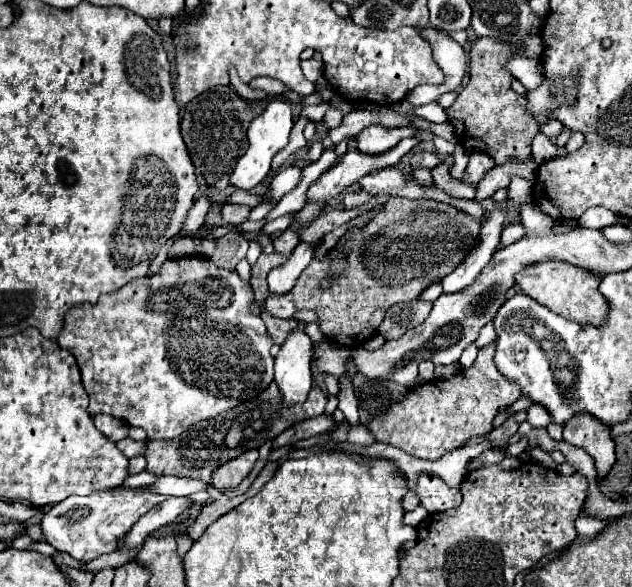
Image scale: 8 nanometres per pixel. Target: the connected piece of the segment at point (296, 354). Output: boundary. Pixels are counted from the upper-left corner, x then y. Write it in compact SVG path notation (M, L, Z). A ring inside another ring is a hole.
M301 322L295 332L281 346L281 352L275 358L275 382L281 392L283 406L295 406L307 400L307 394L313 386L311 376L311 338L303 332L305 324Z

